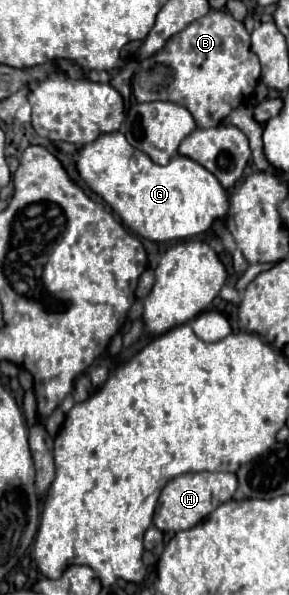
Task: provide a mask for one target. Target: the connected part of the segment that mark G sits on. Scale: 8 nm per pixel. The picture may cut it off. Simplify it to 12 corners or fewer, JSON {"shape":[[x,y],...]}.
{"shape":[[119,132],[77,170],[153,242],[205,236],[225,188],[187,156],[159,166]]}

